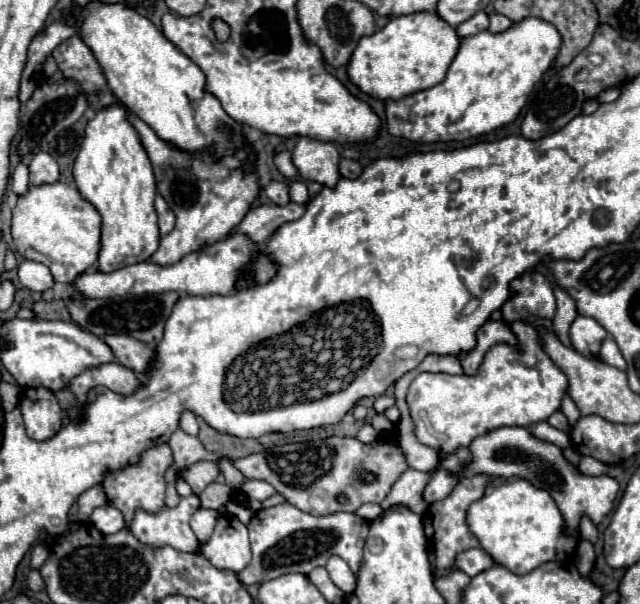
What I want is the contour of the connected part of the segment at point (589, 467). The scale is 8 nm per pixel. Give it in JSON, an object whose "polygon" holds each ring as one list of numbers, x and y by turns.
{"polygon":[[584,456,580,460,578,468,580,468,582,474,588,474,588,476,602,476,602,474,608,472,608,464,604,464,600,460,594,460,592,456]]}

